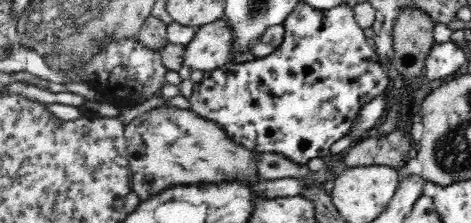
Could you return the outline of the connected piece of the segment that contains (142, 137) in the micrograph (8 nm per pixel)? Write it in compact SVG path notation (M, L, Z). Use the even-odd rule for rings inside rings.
M174 106L155 107L134 118L124 128L132 190L139 195L140 200L159 194L169 186L199 184L199 182L233 182L235 178L246 182L257 182L259 178L253 159L256 152L235 143L215 122L196 115L192 110Z

